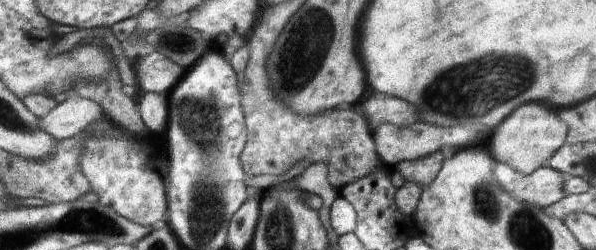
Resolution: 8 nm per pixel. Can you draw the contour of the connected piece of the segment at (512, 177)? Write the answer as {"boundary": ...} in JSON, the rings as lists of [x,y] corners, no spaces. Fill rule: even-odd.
{"boundary":[[[499,162],[495,166],[494,179],[509,195],[519,201],[545,209],[563,199],[566,193],[567,175],[548,165],[523,175],[512,165]]]}

